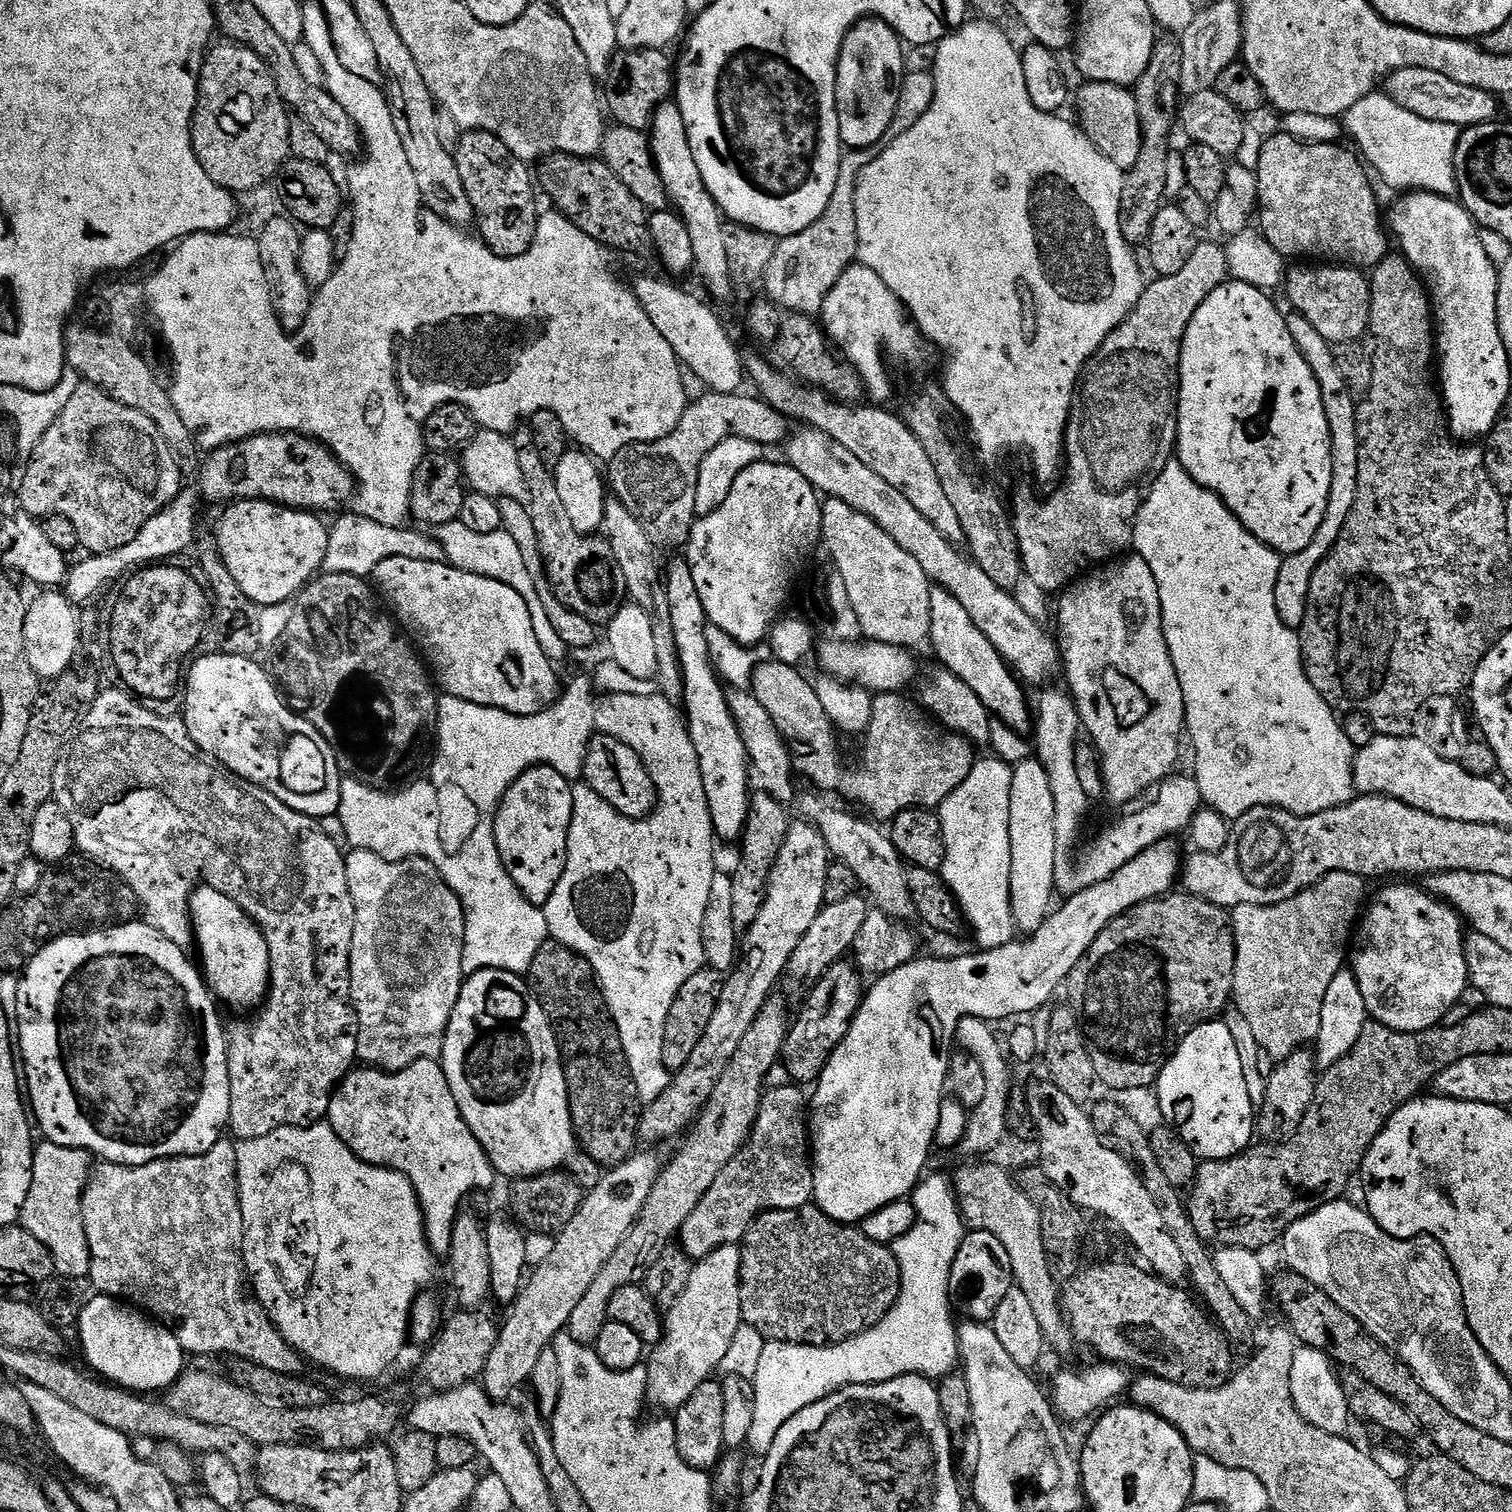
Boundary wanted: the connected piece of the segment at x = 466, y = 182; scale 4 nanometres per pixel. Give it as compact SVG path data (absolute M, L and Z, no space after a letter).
M465 131L463 135L456 144L456 152L454 148L454 159L466 198L470 198L475 227L480 227L479 239L498 256L519 256L536 233L538 207L533 173L528 173L525 161L513 160L489 132Z

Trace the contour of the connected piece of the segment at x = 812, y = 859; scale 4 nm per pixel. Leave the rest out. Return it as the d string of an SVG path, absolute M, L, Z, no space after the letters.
M809 828L801 830L796 848L792 842L785 843L781 848L768 879L764 905L756 913L756 923L747 933L748 944L752 948L745 950L740 961L735 961L736 973L723 981L716 1009L714 1014L710 1014L710 1022L702 1038L698 1038L698 1046L694 1046L688 1061L675 1069L664 1093L643 1109L638 1120L638 1136L641 1141L648 1143L645 1145L656 1146L652 1144L672 1140L676 1135L679 1137L703 1112L710 1094L714 1094L718 1078L722 1078L726 1066L734 1058L738 1042L742 1042L746 1030L750 1030L762 1006L769 1003L768 990L773 986L778 972L783 971L784 959L791 955L825 903L824 875L828 872L830 853L822 846L819 835Z

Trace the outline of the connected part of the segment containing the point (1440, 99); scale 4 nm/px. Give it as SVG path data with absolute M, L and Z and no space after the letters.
M1417 68L1398 70L1387 77L1386 84L1388 84L1389 96L1387 99L1396 108L1404 108L1405 111L1427 120L1457 126L1471 126L1487 124L1497 119L1496 103L1498 100L1493 93L1458 86L1458 82L1450 82L1450 78L1442 78L1442 74L1434 74L1434 70L1418 70Z

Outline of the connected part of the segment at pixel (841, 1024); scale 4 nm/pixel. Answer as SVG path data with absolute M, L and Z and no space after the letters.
M837 962L829 966L828 971L808 990L808 997L805 998L800 1013L797 1014L796 1020L794 1016L791 1021L782 1053L782 1068L784 1064L789 1078L792 1079L789 1081L800 1086L808 1083L811 1085L820 1079L821 1070L828 1065L832 1052L848 1033L848 1027L852 1024L862 999L860 978L848 962Z

